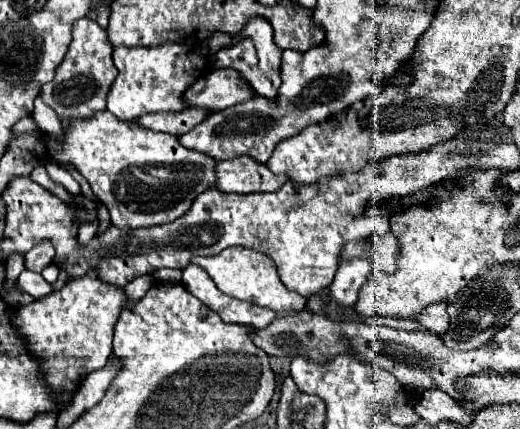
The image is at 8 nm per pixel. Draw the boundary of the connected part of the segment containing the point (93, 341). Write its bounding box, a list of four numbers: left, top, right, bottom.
[16,268,128,392]

